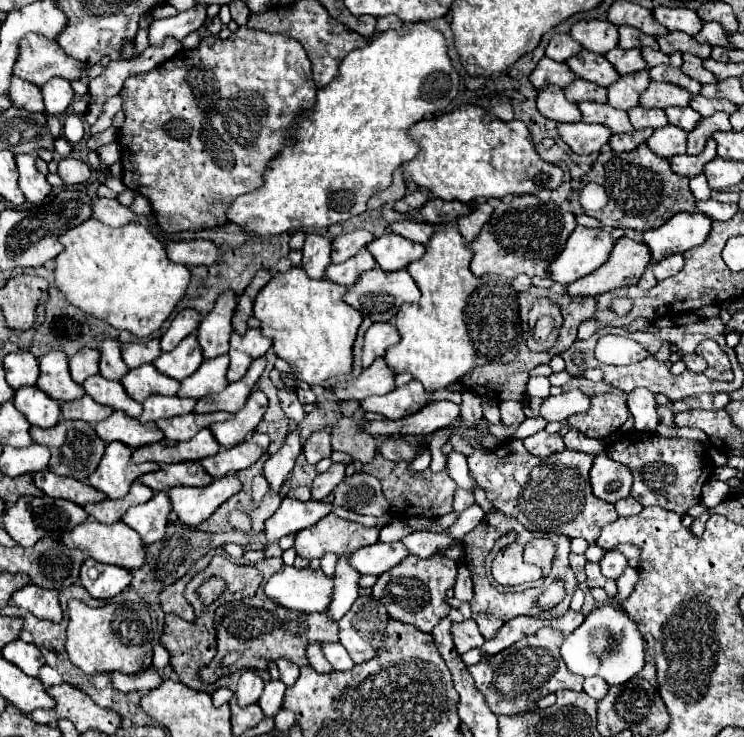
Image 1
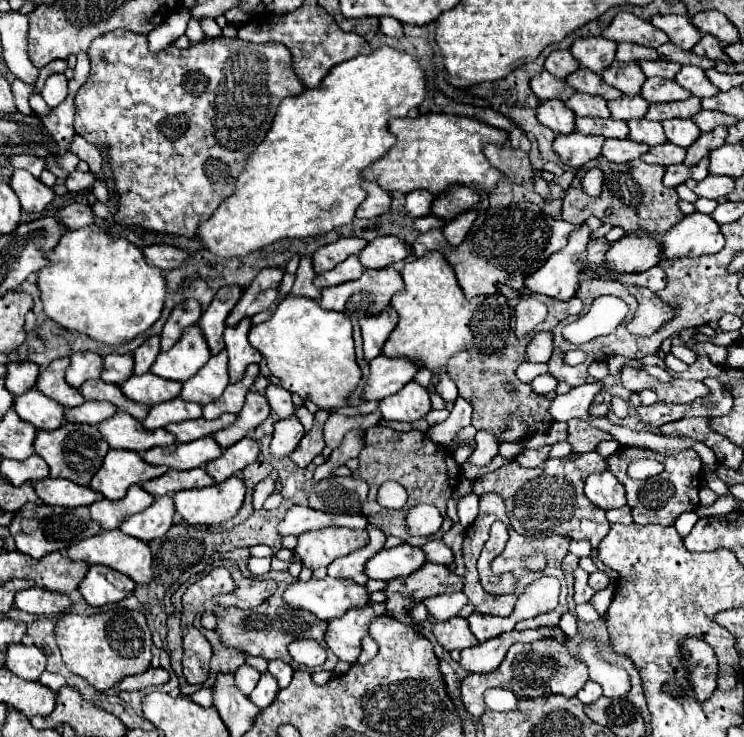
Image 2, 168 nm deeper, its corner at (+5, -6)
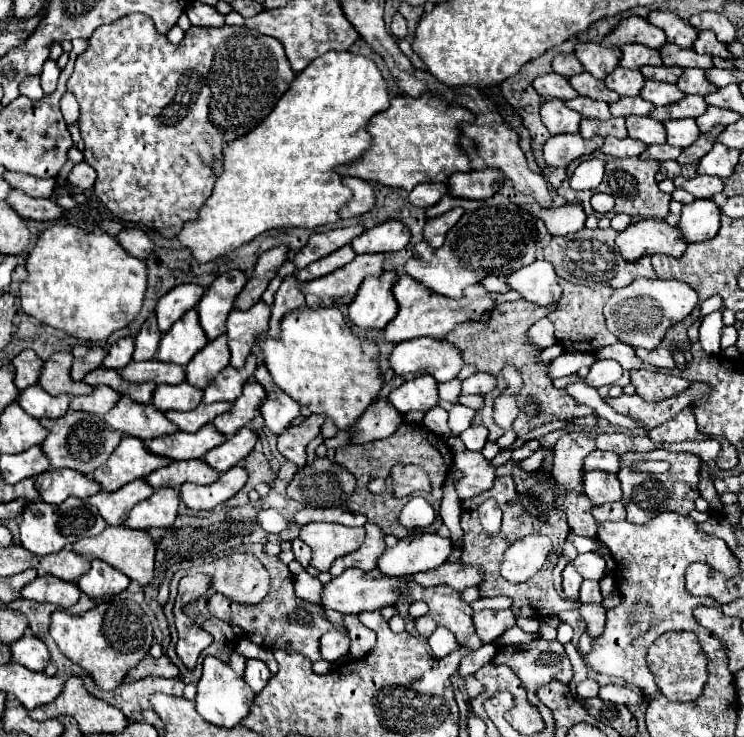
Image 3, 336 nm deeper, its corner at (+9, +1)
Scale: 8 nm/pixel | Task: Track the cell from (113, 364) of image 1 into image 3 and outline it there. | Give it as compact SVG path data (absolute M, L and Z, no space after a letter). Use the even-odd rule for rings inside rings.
M125 337L125 339L119 339L117 343L113 343L111 345L111 349L109 349L109 355L105 357L105 361L103 361L103 365L107 367L107 369L123 369L129 361L131 361L131 355L133 355L133 345L135 345L135 341L131 339L131 337Z

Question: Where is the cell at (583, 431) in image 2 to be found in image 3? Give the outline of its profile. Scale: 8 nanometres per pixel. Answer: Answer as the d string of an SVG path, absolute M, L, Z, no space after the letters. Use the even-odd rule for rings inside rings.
M567 431L553 447L553 475L567 489L579 493L583 489L583 459L595 449L595 435L585 431Z

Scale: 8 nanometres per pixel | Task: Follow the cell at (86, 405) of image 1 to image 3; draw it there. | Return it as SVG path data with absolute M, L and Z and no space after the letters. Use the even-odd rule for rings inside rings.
M95 387L91 395L85 397L73 397L71 399L71 411L85 411L93 415L105 415L115 403L119 401L119 393L109 387Z

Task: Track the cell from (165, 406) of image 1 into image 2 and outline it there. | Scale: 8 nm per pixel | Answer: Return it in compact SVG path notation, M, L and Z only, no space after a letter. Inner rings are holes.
M179 396L169 400L169 402L161 402L157 406L151 406L149 416L143 420L143 426L147 430L155 430L155 428L163 428L171 422L185 422L185 420L195 420L201 416L203 406L181 400Z

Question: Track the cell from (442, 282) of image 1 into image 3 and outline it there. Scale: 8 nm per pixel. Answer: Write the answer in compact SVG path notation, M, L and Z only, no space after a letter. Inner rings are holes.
M401 275L393 285L393 295L399 303L399 311L393 317L393 321L389 321L389 325L383 329L383 337L387 343L401 343L415 337L445 339L447 333L451 333L457 325L465 321L481 321L481 323L487 321L491 309L495 307L495 301L480 283L467 287L463 297L457 300L431 291L429 287L425 287L423 283L419 283L409 275Z

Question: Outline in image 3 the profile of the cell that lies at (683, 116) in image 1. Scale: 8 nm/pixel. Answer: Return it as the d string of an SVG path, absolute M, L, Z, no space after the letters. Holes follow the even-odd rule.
M669 119L663 125L667 129L667 143L681 149L689 147L701 135L695 119Z

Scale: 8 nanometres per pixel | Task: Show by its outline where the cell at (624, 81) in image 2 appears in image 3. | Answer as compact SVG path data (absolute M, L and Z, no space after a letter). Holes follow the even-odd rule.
M617 65L617 69L607 75L605 83L611 91L617 91L619 95L635 97L635 95L639 95L641 85L645 83L645 77L639 69L625 69L625 67Z

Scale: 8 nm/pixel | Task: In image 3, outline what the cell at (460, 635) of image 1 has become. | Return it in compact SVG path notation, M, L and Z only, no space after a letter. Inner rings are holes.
M409 581L409 591L411 591L411 603L425 601L429 605L427 615L415 619L421 637L429 637L437 627L445 627L455 633L461 645L467 645L471 649L479 649L483 645L473 629L471 621L473 609L465 601L461 601L455 589L443 585L427 589L421 585L413 585L413 581Z

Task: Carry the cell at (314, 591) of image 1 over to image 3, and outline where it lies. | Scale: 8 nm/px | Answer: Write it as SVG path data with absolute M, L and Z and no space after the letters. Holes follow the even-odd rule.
M345 569L339 577L333 577L329 583L323 585L321 593L321 605L325 609L335 609L343 615L361 613L361 611L377 611L381 607L393 605L399 601L399 589L397 579L381 575L377 569L373 571L361 571L361 569Z

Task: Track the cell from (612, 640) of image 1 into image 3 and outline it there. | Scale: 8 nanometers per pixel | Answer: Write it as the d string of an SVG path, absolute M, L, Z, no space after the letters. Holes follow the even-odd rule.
M615 683L603 685L599 689L599 697L607 699L607 701L613 701L613 703L619 703L619 705L635 705L637 703L637 695L631 689L615 685Z

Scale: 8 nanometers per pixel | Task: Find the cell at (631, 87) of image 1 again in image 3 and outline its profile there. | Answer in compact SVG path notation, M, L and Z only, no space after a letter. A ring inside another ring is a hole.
M621 97L615 103L609 103L613 117L629 117L629 115L647 115L651 111L651 103L641 97Z

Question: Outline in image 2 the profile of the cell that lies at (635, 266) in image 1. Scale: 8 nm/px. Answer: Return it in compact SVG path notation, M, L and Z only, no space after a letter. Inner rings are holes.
M627 234L613 242L609 252L609 268L613 272L645 272L649 266L661 262L661 244L651 236Z

